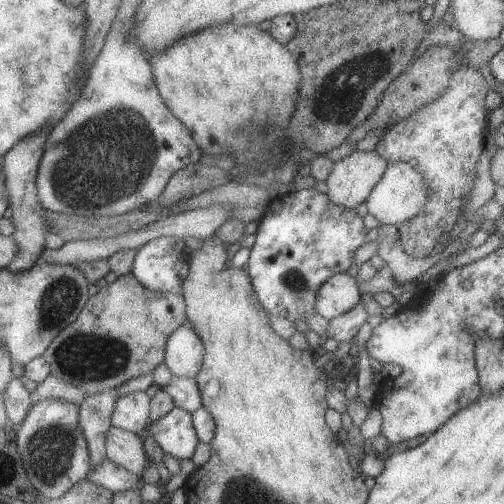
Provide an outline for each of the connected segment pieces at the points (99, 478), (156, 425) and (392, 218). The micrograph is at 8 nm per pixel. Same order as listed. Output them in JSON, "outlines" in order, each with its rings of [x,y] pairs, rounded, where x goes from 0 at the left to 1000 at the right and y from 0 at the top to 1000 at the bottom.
{"outlines":[[[[208,909],[175,938],[173,950],[222,978],[268,970],[280,948]]],[[[347,806],[331,821],[302,833],[286,863],[304,869],[325,903],[353,915],[379,909],[395,877],[377,817]]],[[[792,317],[768,321],[768,333],[722,397],[728,421],[754,446],[790,448],[837,421],[845,399],[845,365],[835,347],[812,323]]]]}

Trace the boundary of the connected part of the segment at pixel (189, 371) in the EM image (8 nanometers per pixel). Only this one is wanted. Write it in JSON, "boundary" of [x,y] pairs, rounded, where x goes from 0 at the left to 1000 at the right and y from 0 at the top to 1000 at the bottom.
{"boundary":[[[369,637],[331,669],[323,718],[339,744],[383,752],[401,724],[403,700],[399,673]]]}

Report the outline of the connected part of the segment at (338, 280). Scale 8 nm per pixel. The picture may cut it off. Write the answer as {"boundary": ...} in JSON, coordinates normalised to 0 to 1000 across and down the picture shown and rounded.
{"boundary":[[[687,540],[657,546],[629,573],[625,621],[659,633],[700,611],[714,597],[712,587],[704,550]]]}

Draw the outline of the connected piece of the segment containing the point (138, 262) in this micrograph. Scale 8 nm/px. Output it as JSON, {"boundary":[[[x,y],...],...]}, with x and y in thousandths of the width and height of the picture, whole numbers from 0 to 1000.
{"boundary":[[[317,468],[272,492],[264,548],[302,577],[355,577],[373,538],[375,490],[359,470]]]}

